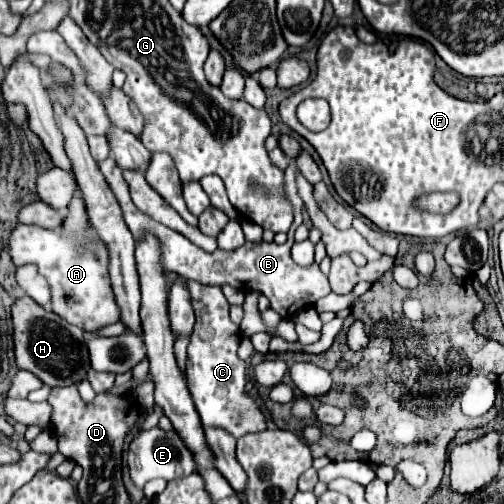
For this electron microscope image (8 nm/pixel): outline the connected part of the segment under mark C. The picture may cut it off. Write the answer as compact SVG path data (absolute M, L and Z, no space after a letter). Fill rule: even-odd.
M194 280L188 282L192 306L196 312L196 324L186 354L186 380L202 424L222 428L234 438L242 438L244 434L252 432L264 432L268 428L266 416L258 400L246 392L248 364L238 358L240 328L228 316L230 304L224 298L222 288L202 286Z

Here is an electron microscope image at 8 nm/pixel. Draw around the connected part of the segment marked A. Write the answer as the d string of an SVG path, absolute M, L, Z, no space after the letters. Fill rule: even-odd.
M20 224L10 234L10 256L16 266L36 264L52 290L52 312L86 334L96 334L108 324L120 322L120 308L110 284L110 258L106 242L94 236L88 242L64 236L58 230Z

